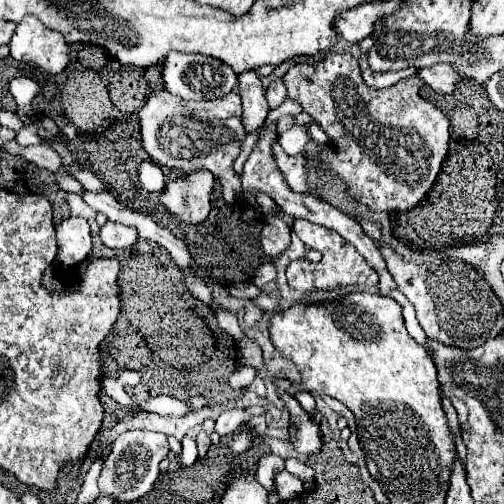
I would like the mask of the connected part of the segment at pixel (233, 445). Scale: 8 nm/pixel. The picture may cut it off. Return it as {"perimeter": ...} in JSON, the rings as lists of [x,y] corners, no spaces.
{"perimeter":[[[240,430],[238,434],[234,434],[234,436],[230,438],[230,450],[232,450],[232,452],[244,452],[244,450],[248,450],[250,446],[252,446],[252,436],[250,436],[248,430]]]}

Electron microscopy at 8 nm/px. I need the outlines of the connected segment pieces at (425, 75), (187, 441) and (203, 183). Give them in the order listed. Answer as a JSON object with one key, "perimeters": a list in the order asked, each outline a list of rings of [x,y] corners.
{"perimeters":[[[[434,64],[430,68],[418,68],[416,76],[420,80],[424,80],[426,86],[430,86],[432,90],[436,92],[442,92],[442,94],[450,94],[454,92],[454,86],[456,82],[460,80],[454,70],[450,70],[450,66],[446,64]]],[[[184,438],[182,440],[182,460],[180,460],[180,466],[186,466],[186,464],[194,464],[198,458],[198,450],[196,450],[196,442],[192,438]]],[[[210,170],[190,172],[182,178],[168,180],[166,188],[160,192],[160,202],[180,222],[200,224],[210,214],[212,184],[214,176]]]]}

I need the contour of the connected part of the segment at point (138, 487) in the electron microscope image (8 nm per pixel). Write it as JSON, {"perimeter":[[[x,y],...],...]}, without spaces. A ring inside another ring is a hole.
{"perimeter":[[[128,430],[122,432],[112,444],[110,452],[104,454],[104,468],[98,478],[98,486],[102,494],[108,494],[116,502],[132,502],[142,498],[146,492],[154,488],[154,482],[160,474],[158,464],[168,454],[168,442],[164,434],[146,432],[146,430]]]}

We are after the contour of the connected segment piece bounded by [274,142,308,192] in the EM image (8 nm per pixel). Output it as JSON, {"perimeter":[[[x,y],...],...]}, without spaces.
{"perimeter":[[[274,142],[274,160],[280,168],[280,172],[284,174],[288,186],[294,192],[306,192],[306,154],[296,154],[296,156],[288,156],[282,146],[278,142]]]}

